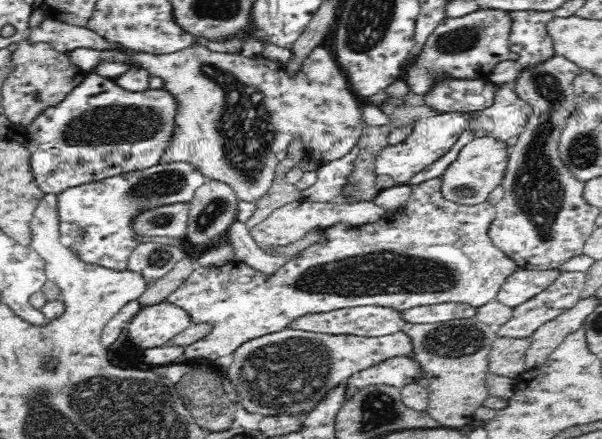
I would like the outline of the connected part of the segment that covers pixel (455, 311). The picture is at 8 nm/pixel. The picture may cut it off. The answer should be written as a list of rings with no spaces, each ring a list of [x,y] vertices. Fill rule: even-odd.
[[[448,302],[430,306],[415,306],[401,311],[401,317],[408,324],[434,324],[436,322],[446,322],[446,320],[472,318],[476,313],[477,309],[473,306]]]

